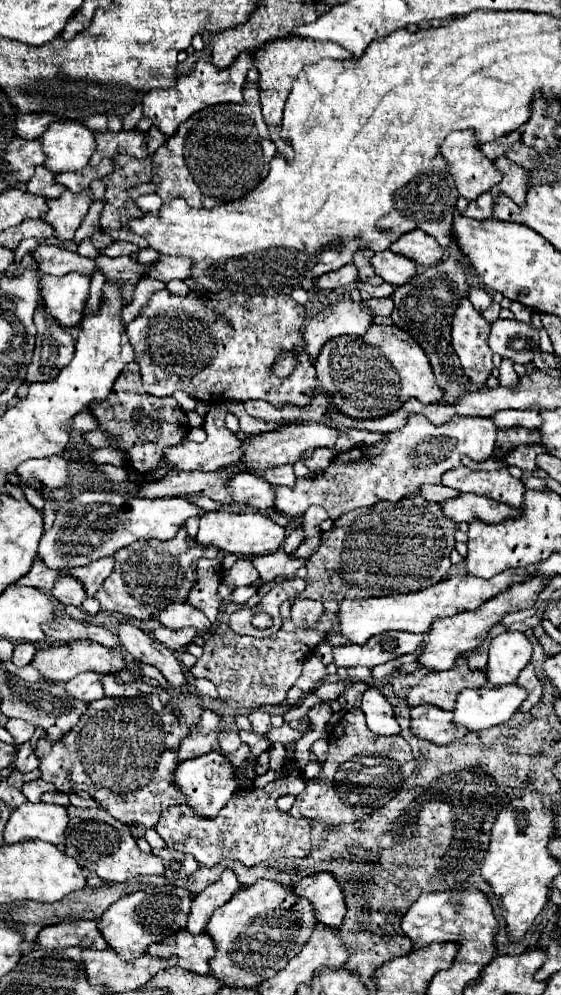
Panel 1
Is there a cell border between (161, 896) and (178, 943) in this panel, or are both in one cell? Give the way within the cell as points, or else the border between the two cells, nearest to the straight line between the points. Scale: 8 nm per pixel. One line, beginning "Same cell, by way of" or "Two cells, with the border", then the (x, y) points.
Two cells, with the border (148, 955), (148, 949), (152, 947), (153, 944), (161, 942), (161, 940), (164, 940), (166, 937), (172, 936), (179, 930), (186, 928)

